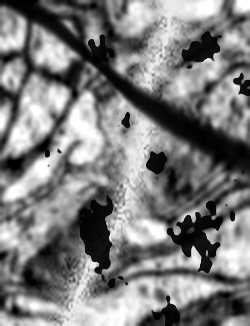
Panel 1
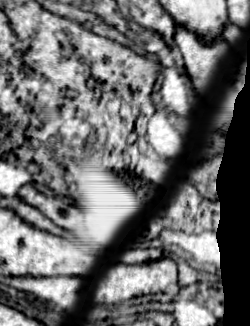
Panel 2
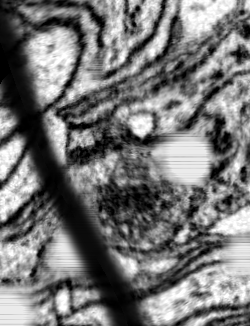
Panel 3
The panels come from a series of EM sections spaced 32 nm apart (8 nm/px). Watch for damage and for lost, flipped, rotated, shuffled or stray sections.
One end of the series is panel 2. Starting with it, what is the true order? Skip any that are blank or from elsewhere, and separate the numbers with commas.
2, 1, 3

